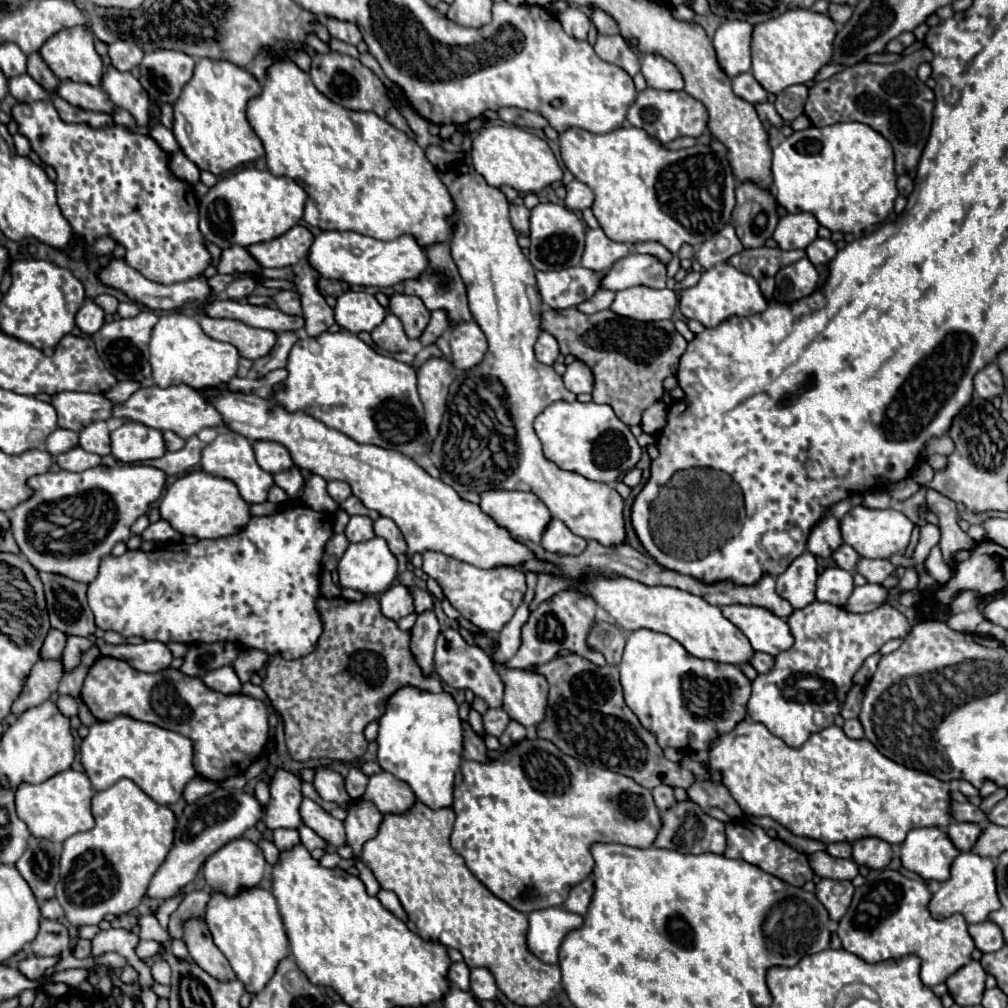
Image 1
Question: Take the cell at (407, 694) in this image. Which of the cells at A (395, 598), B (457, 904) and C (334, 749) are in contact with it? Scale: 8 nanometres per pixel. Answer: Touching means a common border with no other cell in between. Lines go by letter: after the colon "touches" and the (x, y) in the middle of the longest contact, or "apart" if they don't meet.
A: apart
B: touches (430, 806)
C: touches (402, 686)

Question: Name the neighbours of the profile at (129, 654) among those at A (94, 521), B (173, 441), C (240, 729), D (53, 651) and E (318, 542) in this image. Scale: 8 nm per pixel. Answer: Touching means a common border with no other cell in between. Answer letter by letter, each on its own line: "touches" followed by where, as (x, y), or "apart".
A: apart
B: apart
C: touches (132, 666)
D: apart
E: touches (156, 640)

